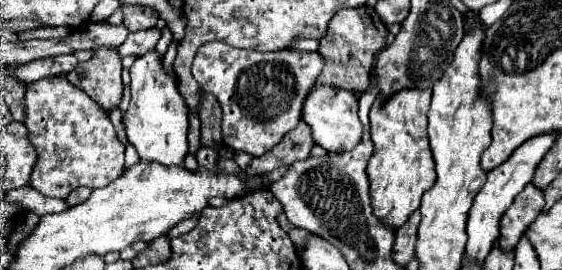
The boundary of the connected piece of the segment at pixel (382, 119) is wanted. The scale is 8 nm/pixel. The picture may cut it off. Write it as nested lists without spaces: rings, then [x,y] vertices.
[[[404,89],[404,93],[396,93],[396,97],[384,103],[380,103],[380,99],[374,101],[370,109],[370,135],[374,143],[372,157],[366,165],[370,181],[370,201],[374,215],[382,221],[382,225],[390,229],[402,227],[418,209],[422,195],[434,185],[436,173],[426,135],[430,95],[430,89]]]

